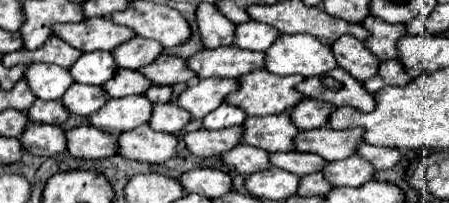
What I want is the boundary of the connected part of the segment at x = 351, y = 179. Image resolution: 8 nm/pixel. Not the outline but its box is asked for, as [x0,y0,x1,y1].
[321,154,375,186]

